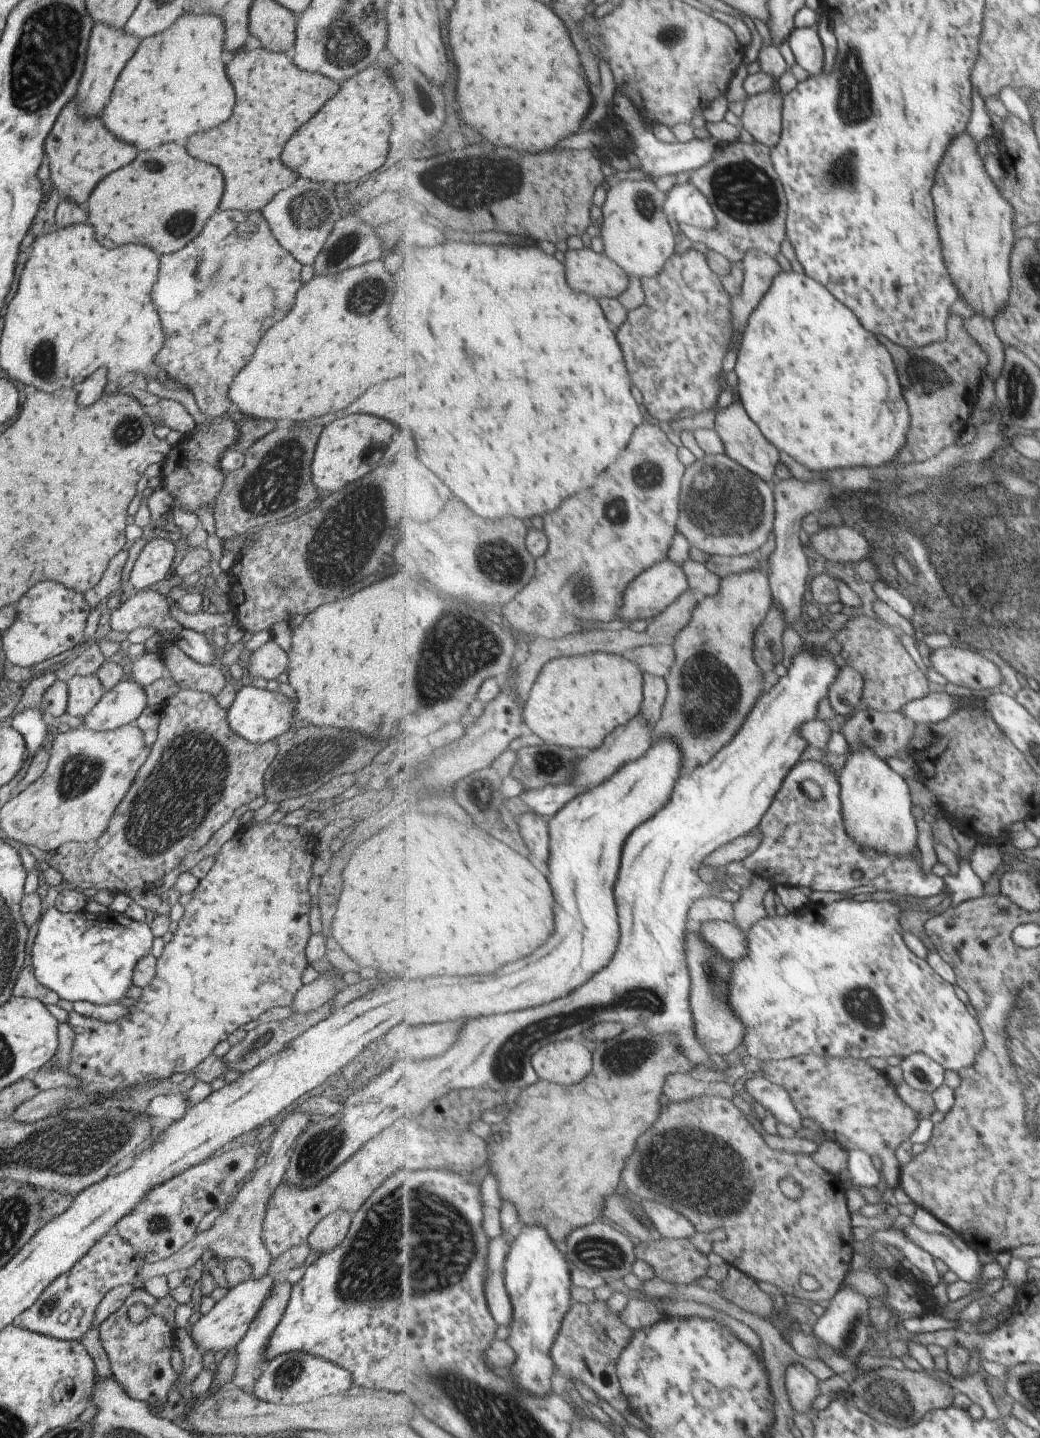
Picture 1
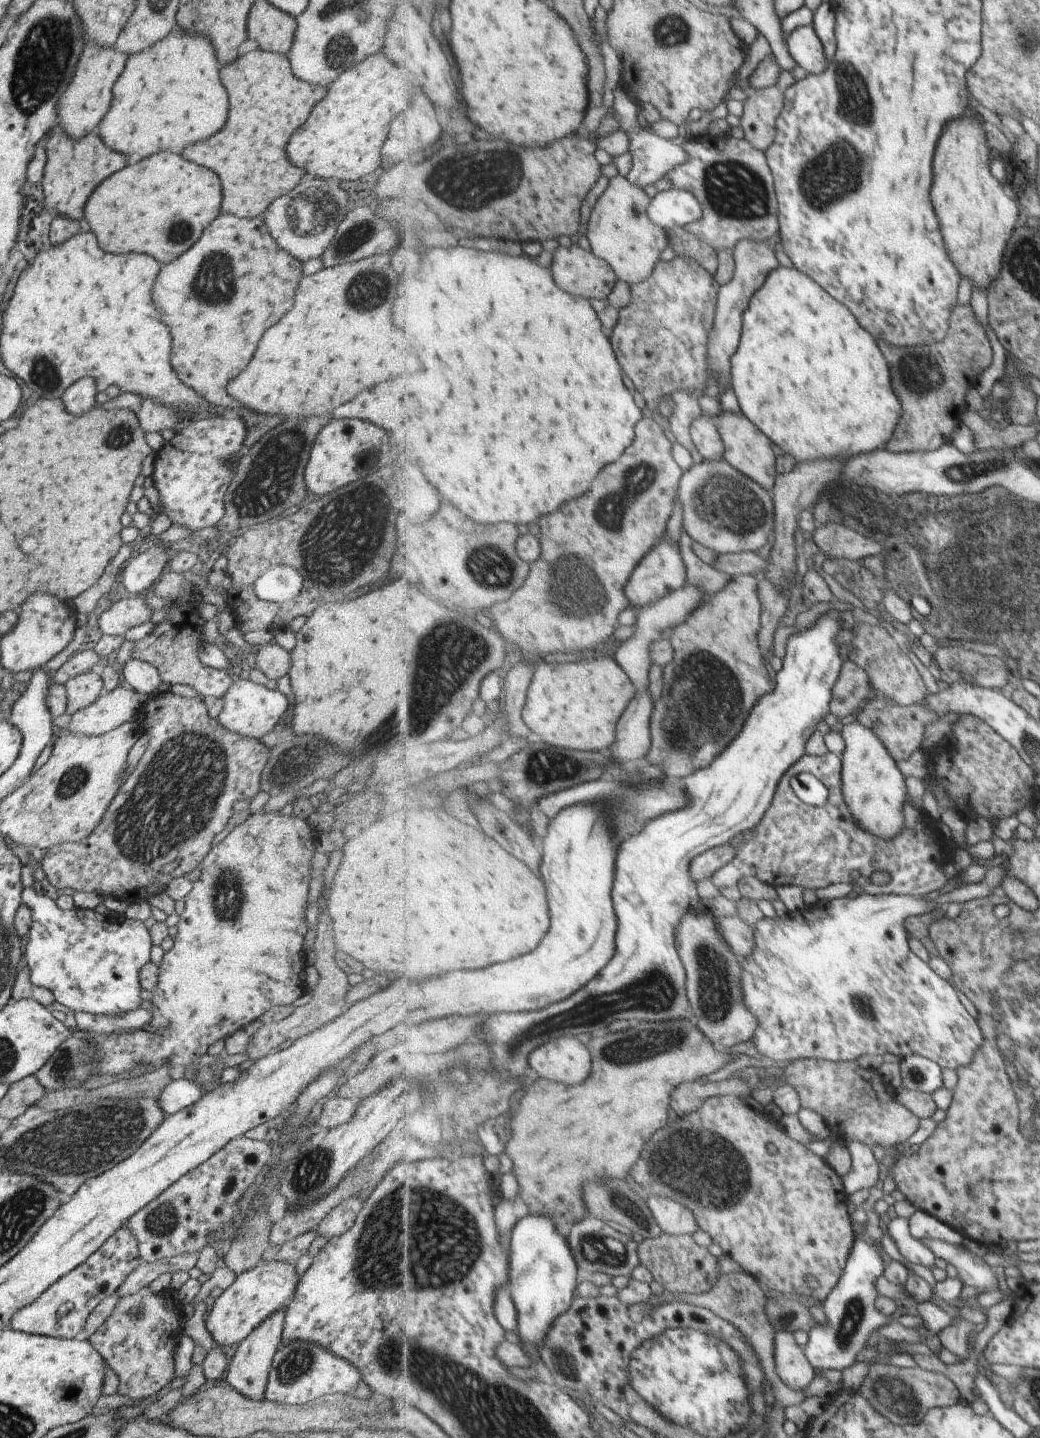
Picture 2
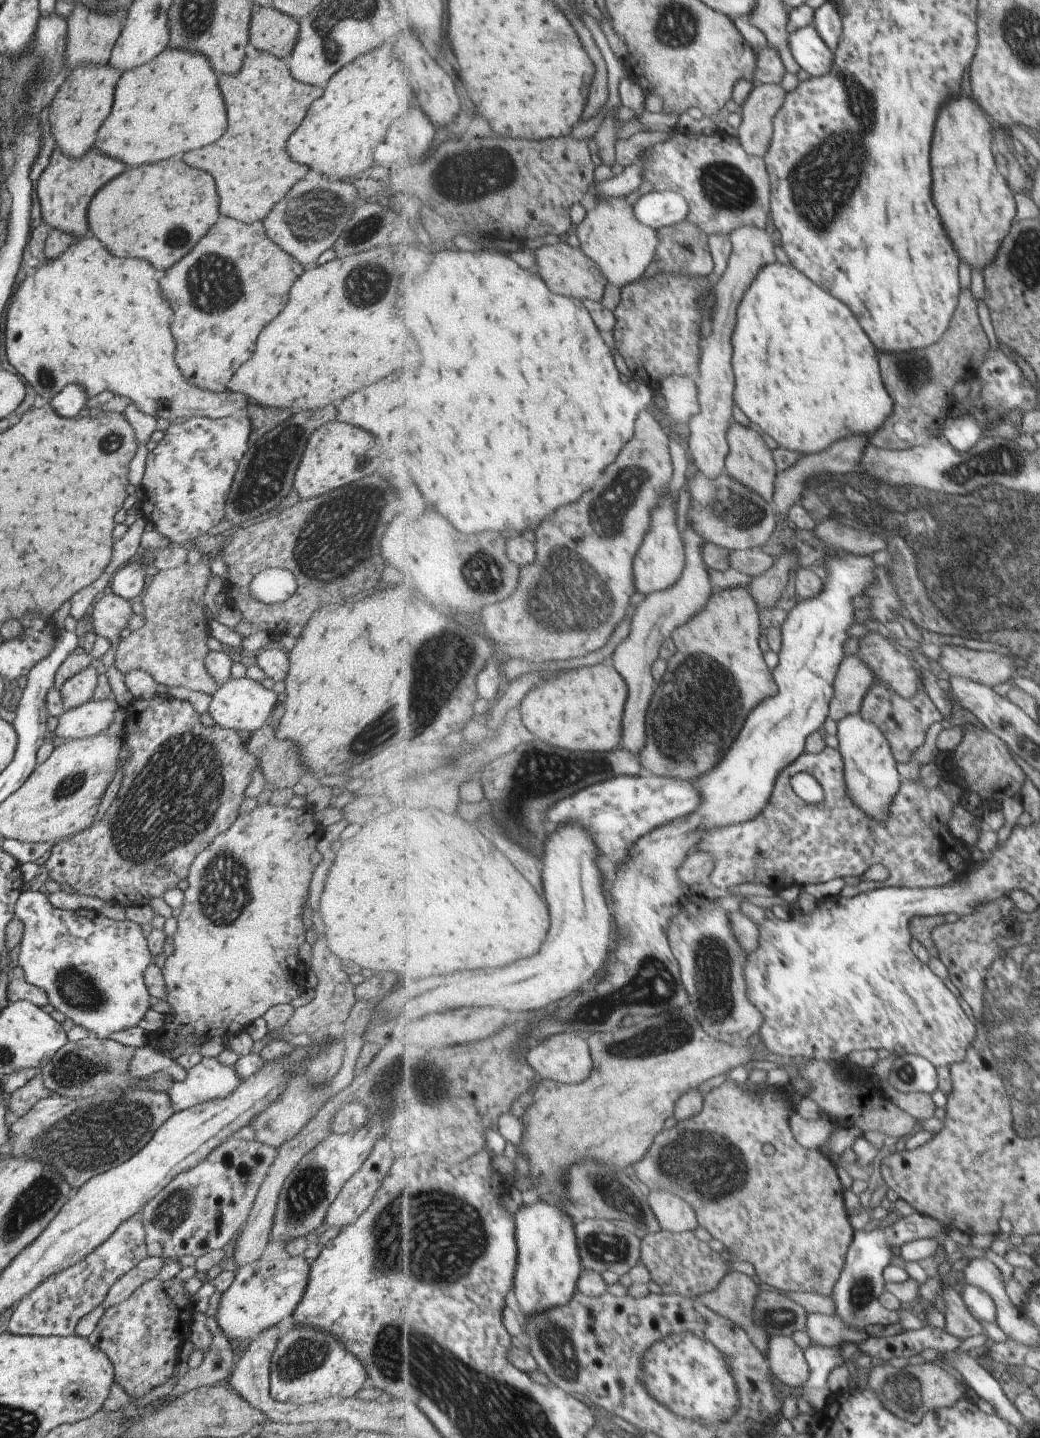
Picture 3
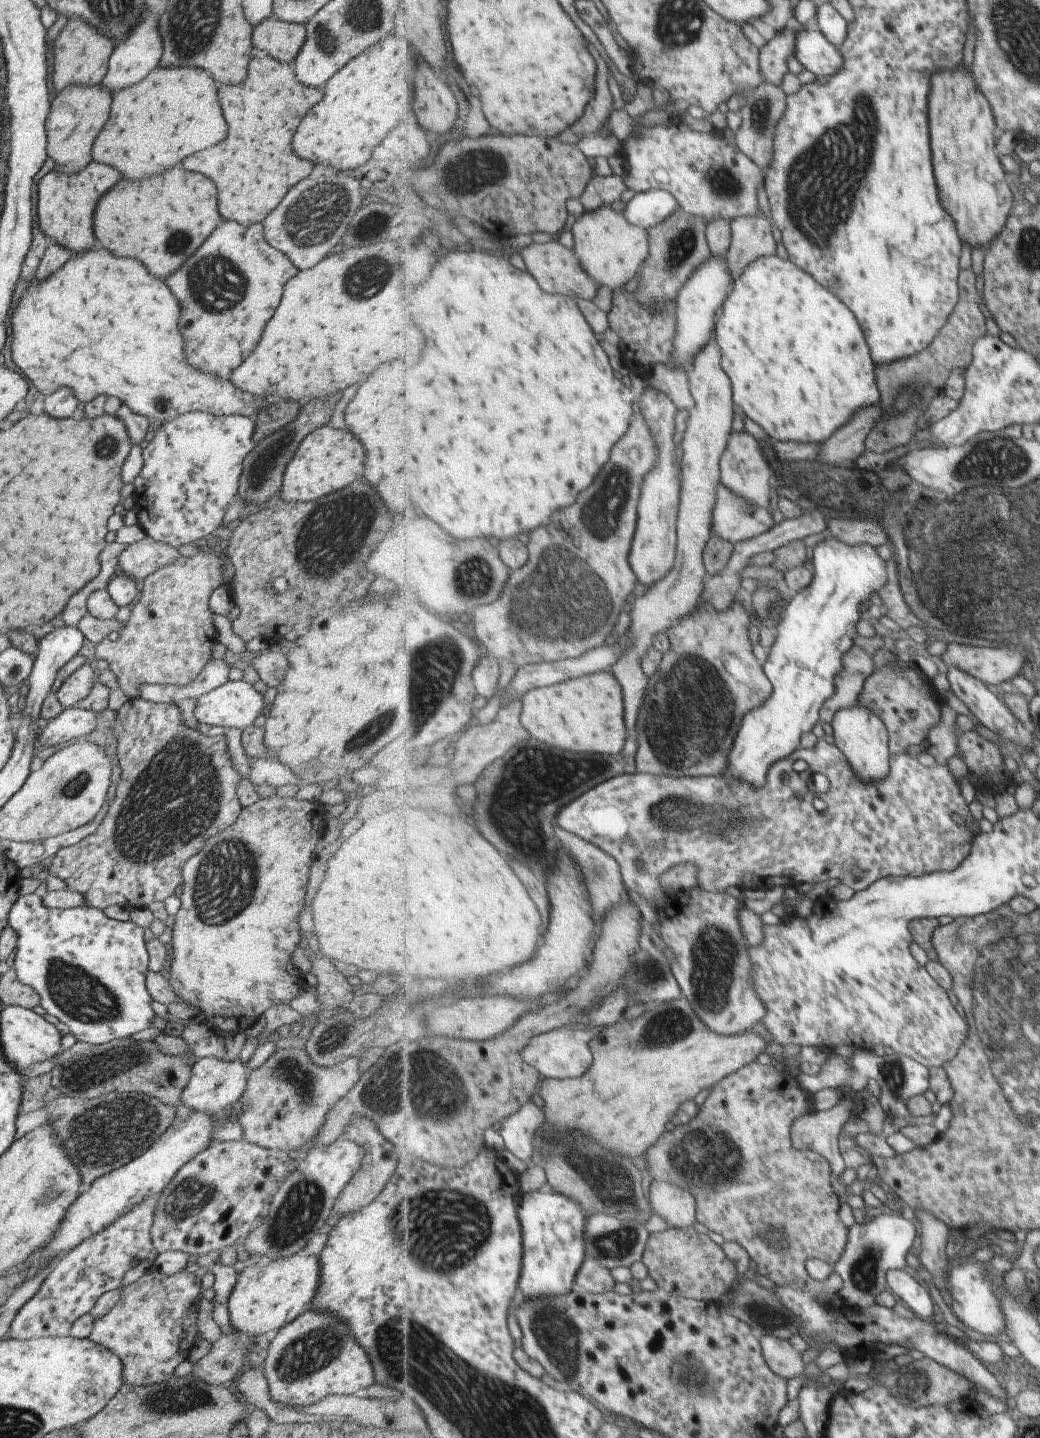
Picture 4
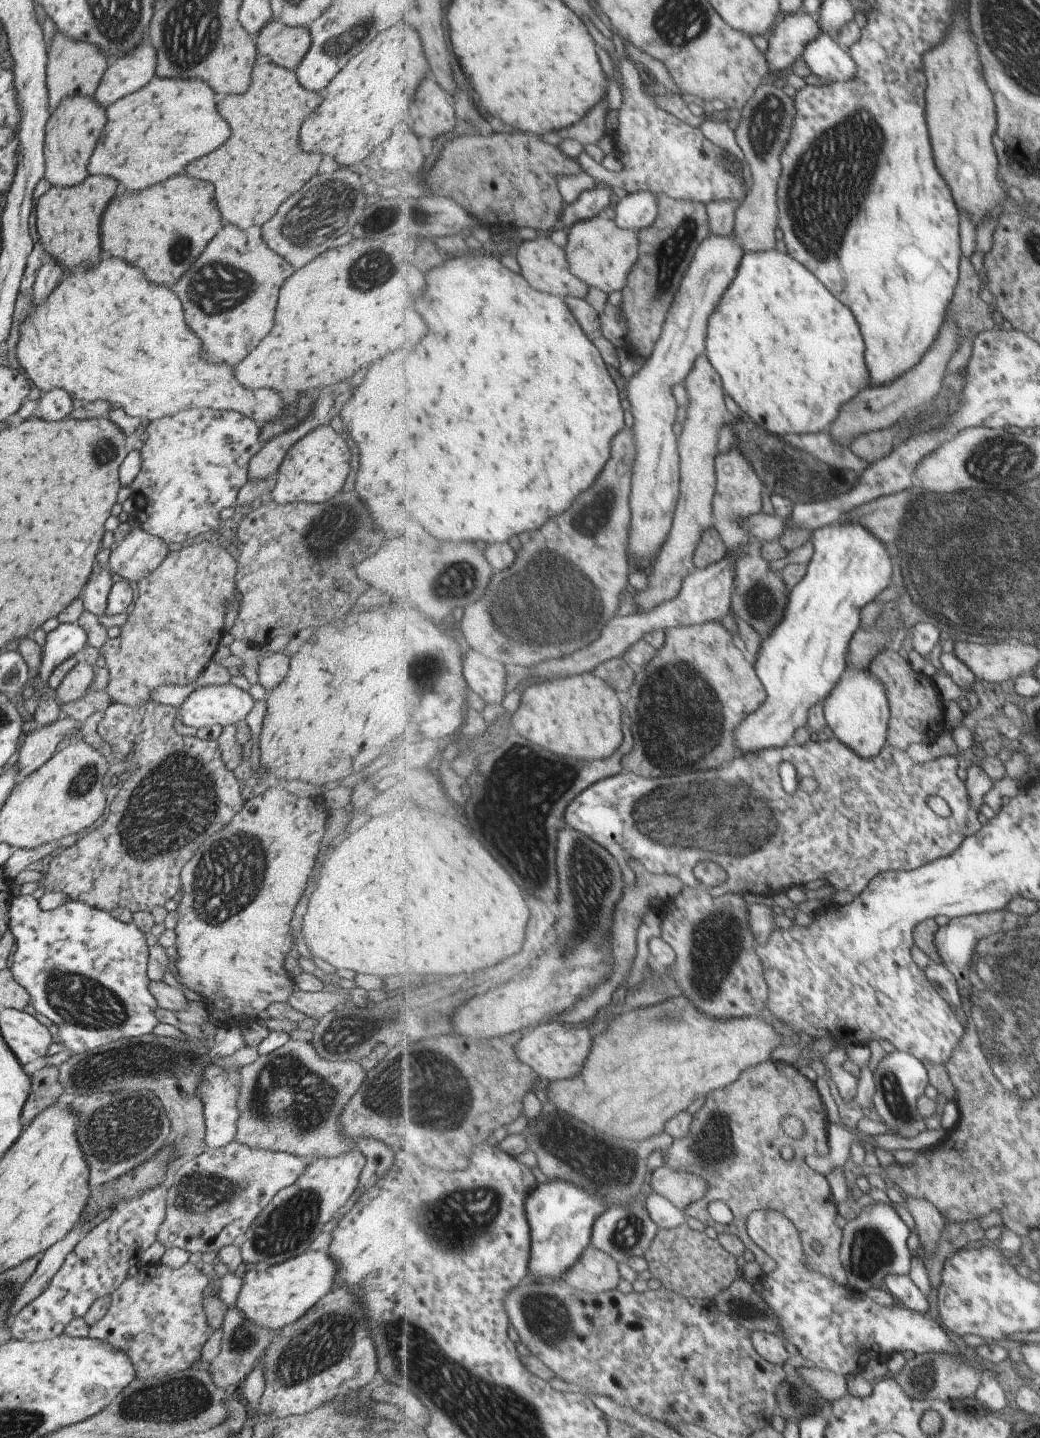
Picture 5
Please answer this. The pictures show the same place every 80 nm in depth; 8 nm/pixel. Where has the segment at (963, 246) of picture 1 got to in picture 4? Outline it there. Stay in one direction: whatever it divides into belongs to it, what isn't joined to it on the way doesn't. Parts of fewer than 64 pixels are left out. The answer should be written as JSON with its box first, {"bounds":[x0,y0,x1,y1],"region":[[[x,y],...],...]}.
{"bounds":[929,68,1015,248],"region":[[[973,68],[957,72],[941,72],[933,76],[933,94],[929,96],[931,110],[931,134],[933,134],[933,164],[937,170],[937,182],[941,182],[941,196],[945,198],[945,206],[953,218],[957,218],[957,230],[960,231],[961,241],[975,246],[989,248],[997,236],[1005,230],[1009,216],[1013,215],[1015,200],[1010,182],[1003,176],[1003,166],[999,162],[995,144],[1000,132],[995,124],[995,114],[989,98],[977,86]]]}

